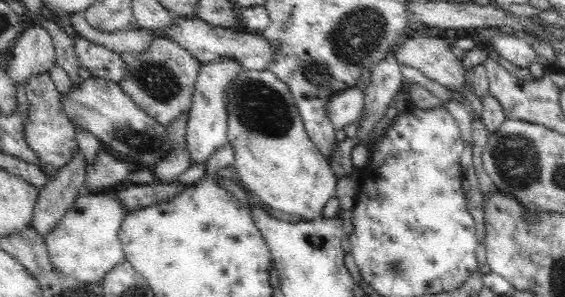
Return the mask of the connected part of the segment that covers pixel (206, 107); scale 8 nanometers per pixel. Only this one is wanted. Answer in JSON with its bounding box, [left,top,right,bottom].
[185,58,242,163]

